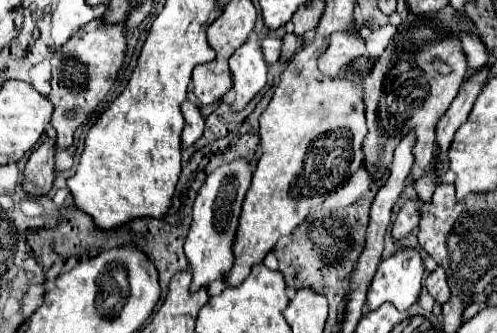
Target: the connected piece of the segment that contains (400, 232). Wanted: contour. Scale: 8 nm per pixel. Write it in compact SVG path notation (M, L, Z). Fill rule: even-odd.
M407 200L403 202L397 220L393 224L393 238L403 238L411 230L415 230L421 222L421 202L419 200Z

